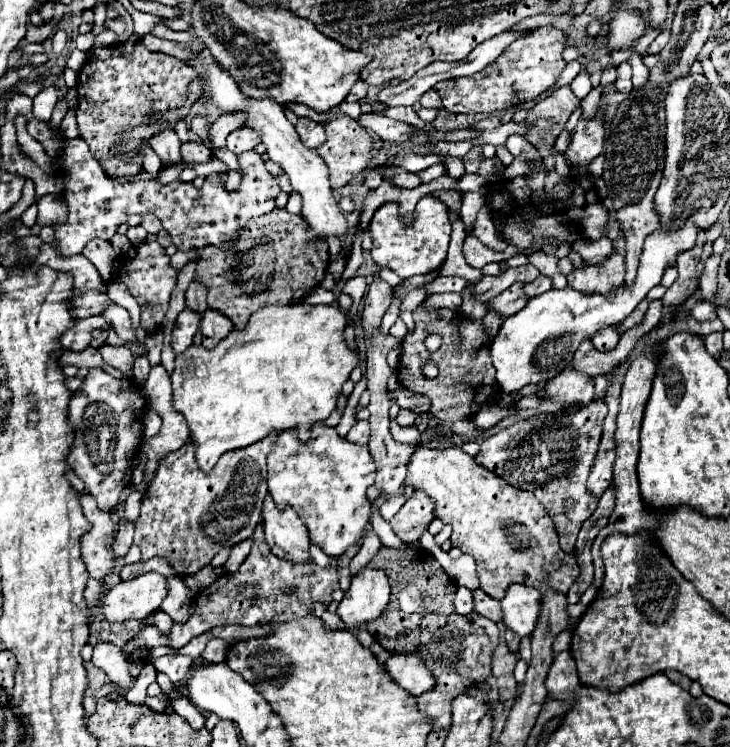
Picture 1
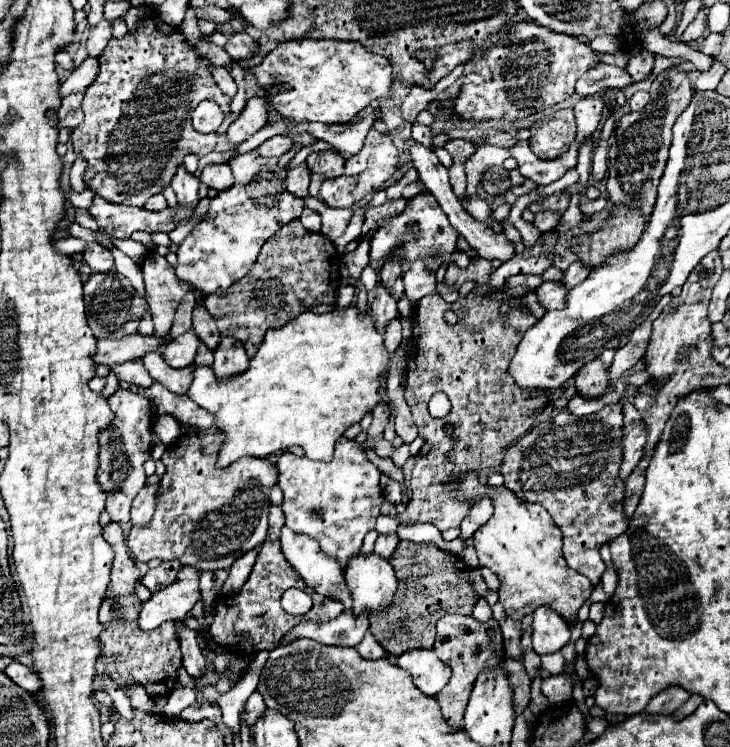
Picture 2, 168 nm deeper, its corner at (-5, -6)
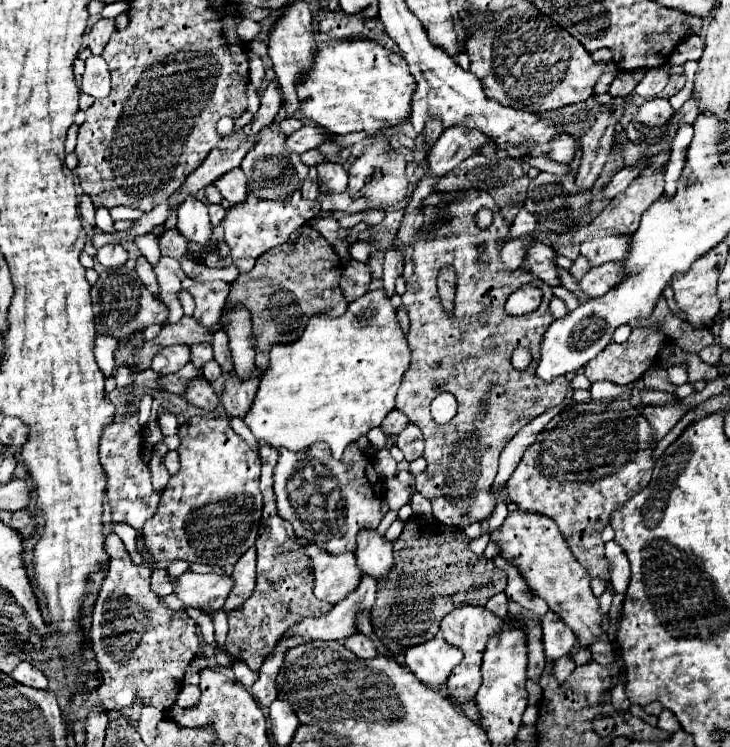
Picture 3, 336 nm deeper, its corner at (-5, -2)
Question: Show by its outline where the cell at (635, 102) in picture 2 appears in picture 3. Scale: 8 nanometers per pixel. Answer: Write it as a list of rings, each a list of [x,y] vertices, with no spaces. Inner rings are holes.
[[[651,98],[639,106],[639,112],[635,118],[637,118],[637,122],[649,124],[649,126],[659,126],[659,124],[667,122],[673,114],[675,112],[665,98]]]

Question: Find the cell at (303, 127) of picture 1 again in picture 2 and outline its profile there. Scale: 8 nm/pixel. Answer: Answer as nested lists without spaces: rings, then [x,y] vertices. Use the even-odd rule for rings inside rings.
[[[313,152],[307,158],[307,166],[313,174],[323,174],[323,178],[343,176],[345,160],[337,152]]]

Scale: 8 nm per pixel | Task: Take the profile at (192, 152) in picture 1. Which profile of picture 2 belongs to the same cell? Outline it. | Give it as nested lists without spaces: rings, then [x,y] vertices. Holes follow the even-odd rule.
[[[213,164],[213,166],[207,166],[203,170],[201,182],[207,184],[209,188],[215,188],[221,192],[221,190],[229,190],[235,180],[233,180],[229,164]]]

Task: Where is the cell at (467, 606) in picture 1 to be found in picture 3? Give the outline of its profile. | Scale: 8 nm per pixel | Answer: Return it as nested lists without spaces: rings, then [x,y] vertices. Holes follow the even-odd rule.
[[[501,592],[501,594],[495,594],[487,604],[485,604],[487,610],[491,610],[493,614],[497,614],[499,618],[507,616],[507,596]]]

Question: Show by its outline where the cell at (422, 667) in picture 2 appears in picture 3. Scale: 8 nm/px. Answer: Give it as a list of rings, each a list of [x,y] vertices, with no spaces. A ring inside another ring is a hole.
[[[441,636],[417,644],[405,652],[405,666],[429,688],[447,682],[451,670],[461,662],[459,648],[449,646]]]

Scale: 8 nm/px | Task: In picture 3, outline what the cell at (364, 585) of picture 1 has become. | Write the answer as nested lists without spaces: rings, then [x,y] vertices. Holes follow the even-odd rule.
[[[359,532],[357,550],[355,550],[357,566],[363,576],[373,576],[375,580],[387,578],[393,566],[393,550],[391,542],[387,542],[377,532]]]

